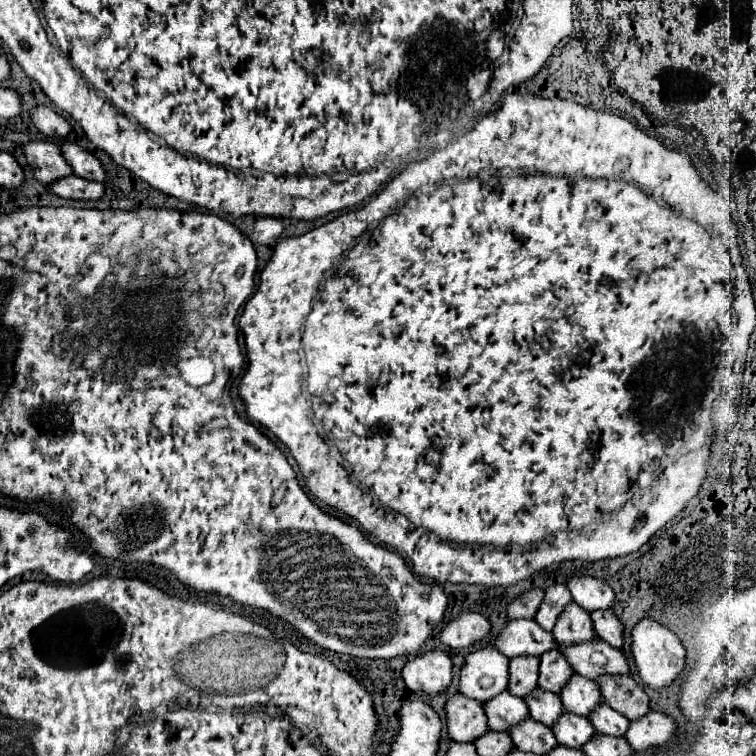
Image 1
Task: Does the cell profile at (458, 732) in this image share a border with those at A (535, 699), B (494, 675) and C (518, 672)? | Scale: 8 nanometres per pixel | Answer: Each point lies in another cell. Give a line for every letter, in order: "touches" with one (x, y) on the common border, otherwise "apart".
A: apart
B: touches (470, 697)
C: apart

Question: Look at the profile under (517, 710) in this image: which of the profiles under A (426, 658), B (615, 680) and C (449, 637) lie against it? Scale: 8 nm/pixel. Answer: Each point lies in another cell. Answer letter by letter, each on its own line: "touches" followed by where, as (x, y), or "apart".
A: apart
B: apart
C: apart

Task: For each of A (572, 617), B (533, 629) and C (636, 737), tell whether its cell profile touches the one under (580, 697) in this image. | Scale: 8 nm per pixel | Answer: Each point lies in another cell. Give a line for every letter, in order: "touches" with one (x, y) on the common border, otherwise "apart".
A: apart
B: apart
C: apart

